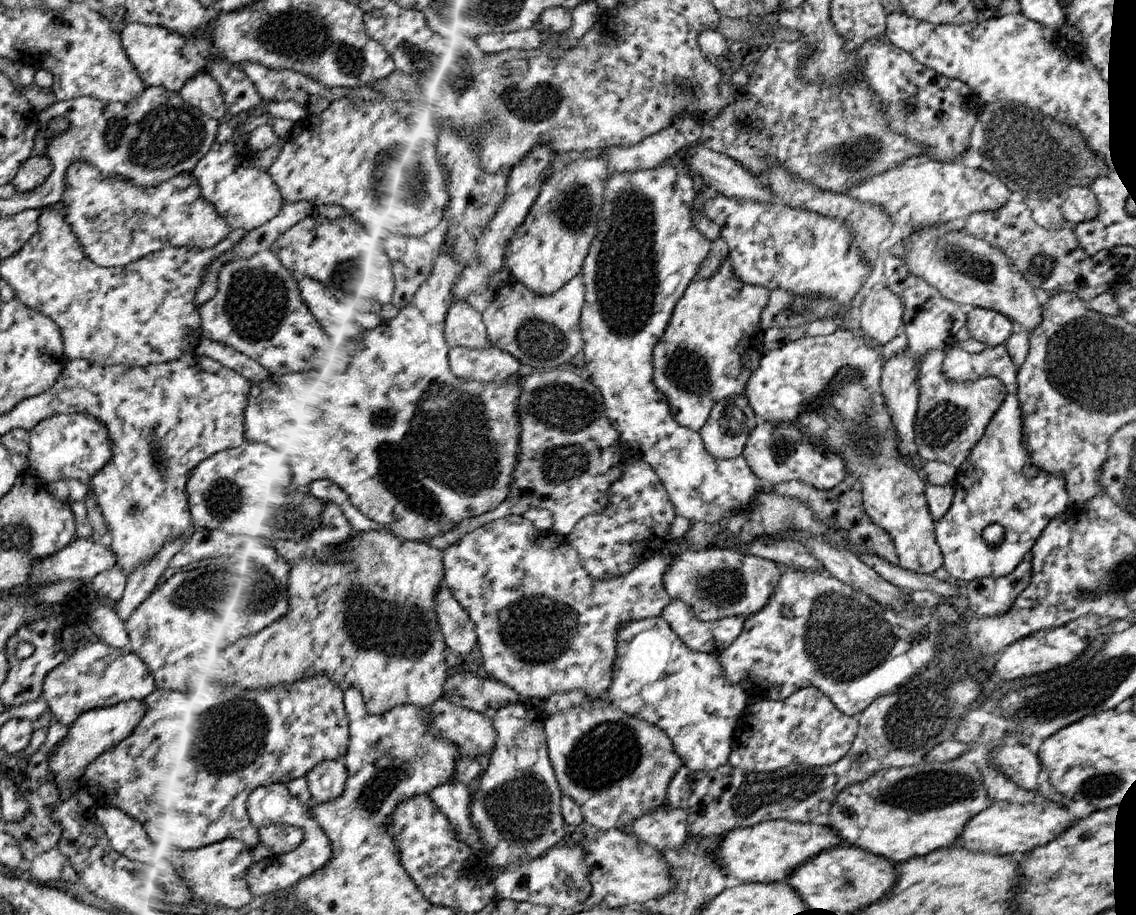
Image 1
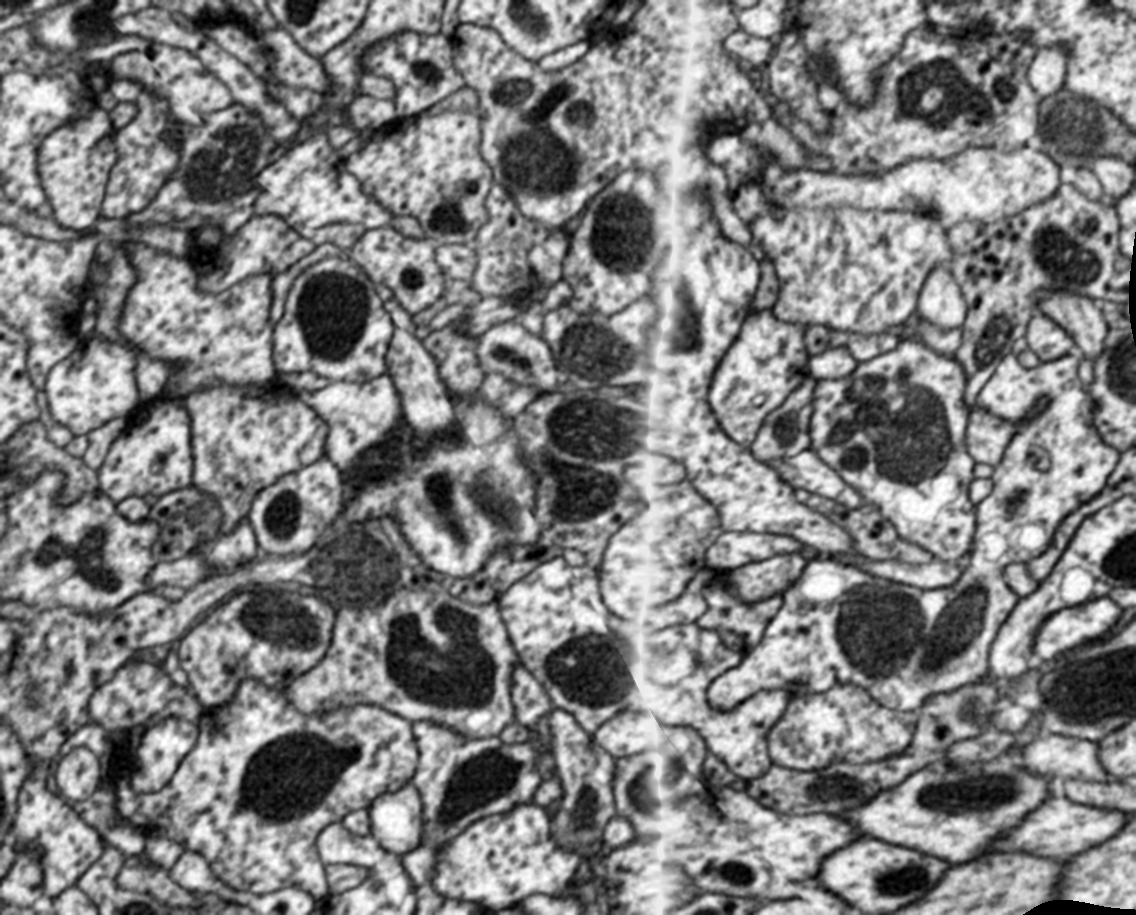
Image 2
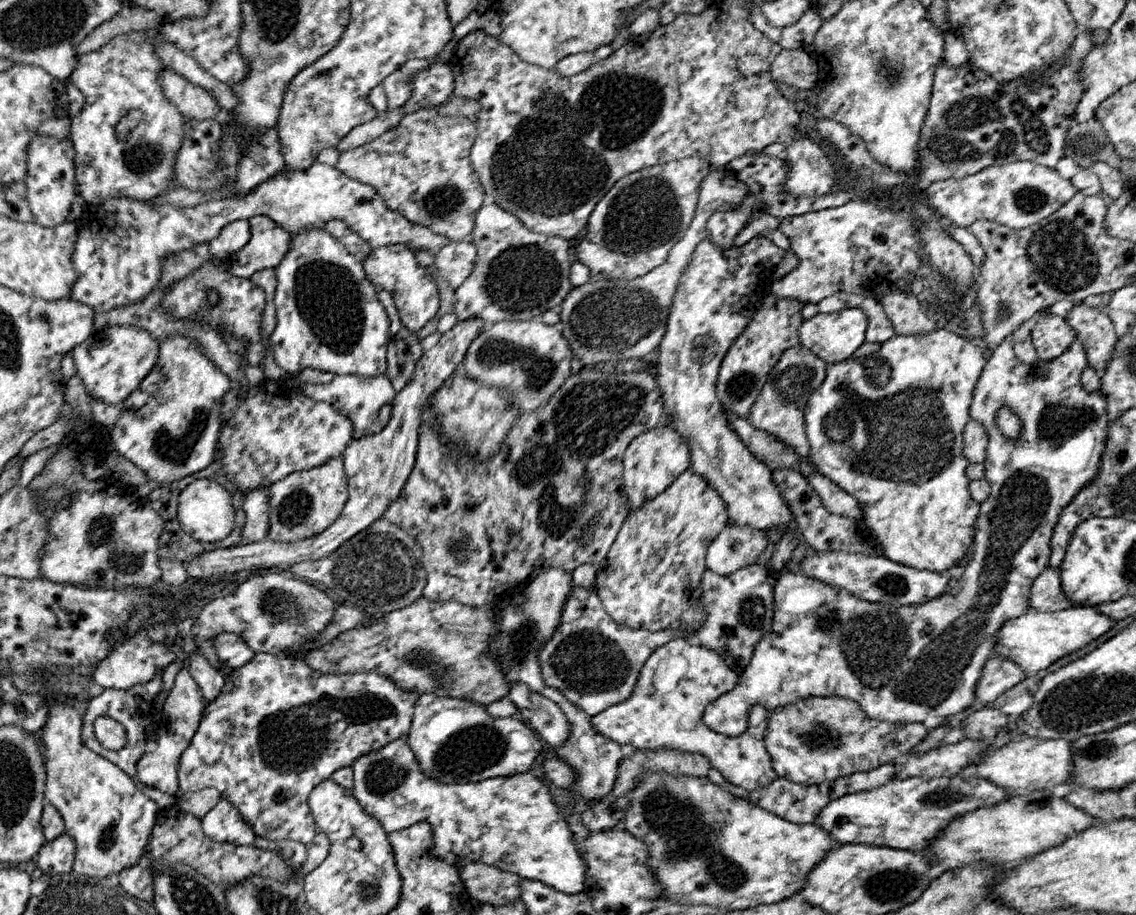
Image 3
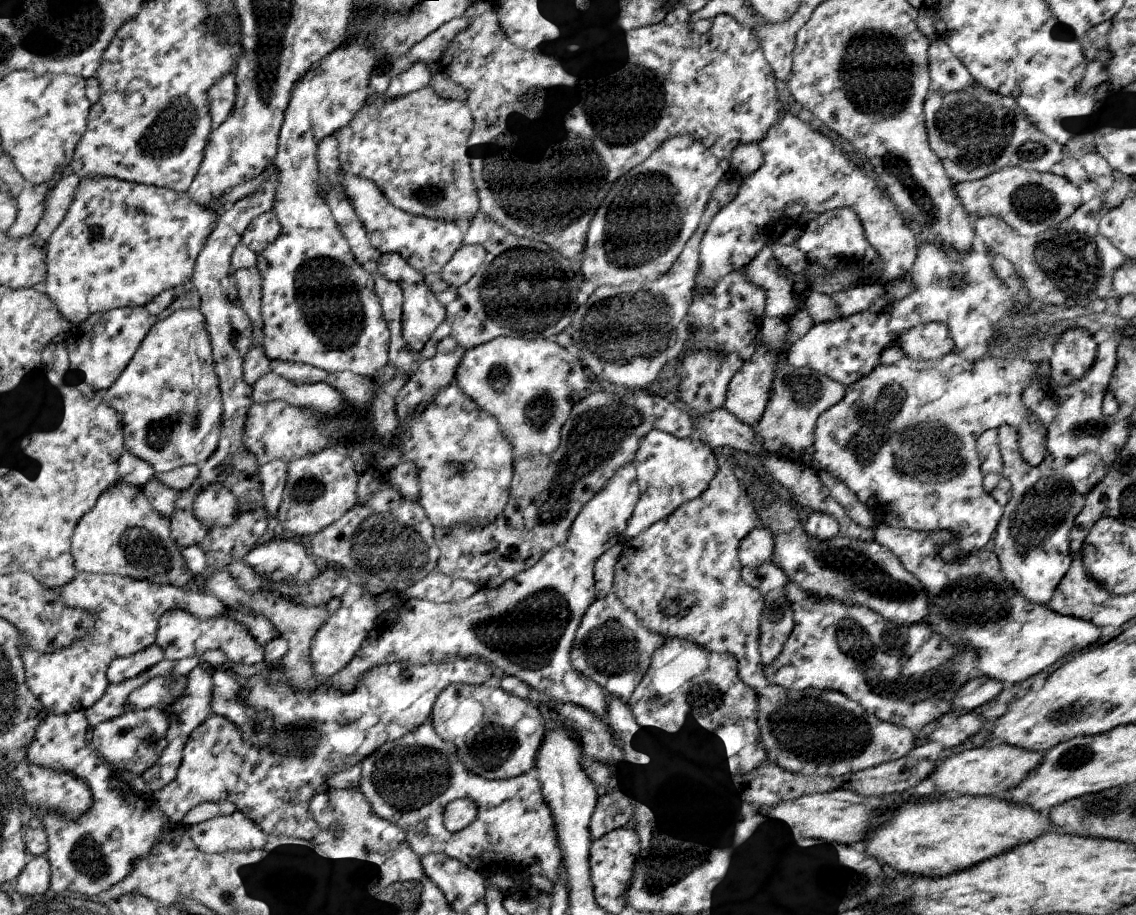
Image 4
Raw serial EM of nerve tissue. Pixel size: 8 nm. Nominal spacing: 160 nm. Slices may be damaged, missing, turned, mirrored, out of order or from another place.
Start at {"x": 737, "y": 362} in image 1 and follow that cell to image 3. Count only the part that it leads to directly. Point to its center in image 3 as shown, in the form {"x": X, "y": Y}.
{"x": 745, "y": 368}

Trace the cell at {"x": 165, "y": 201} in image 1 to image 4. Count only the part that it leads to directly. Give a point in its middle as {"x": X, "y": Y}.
{"x": 260, "y": 233}

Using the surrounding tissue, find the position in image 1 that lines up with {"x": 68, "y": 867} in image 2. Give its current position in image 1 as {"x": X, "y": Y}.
{"x": 6, "y": 825}

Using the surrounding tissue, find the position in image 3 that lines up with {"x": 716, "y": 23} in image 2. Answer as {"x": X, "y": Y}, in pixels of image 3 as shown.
{"x": 755, "y": 49}

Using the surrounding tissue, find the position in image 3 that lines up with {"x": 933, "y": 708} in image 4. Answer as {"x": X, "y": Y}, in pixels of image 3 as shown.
{"x": 930, "y": 705}

